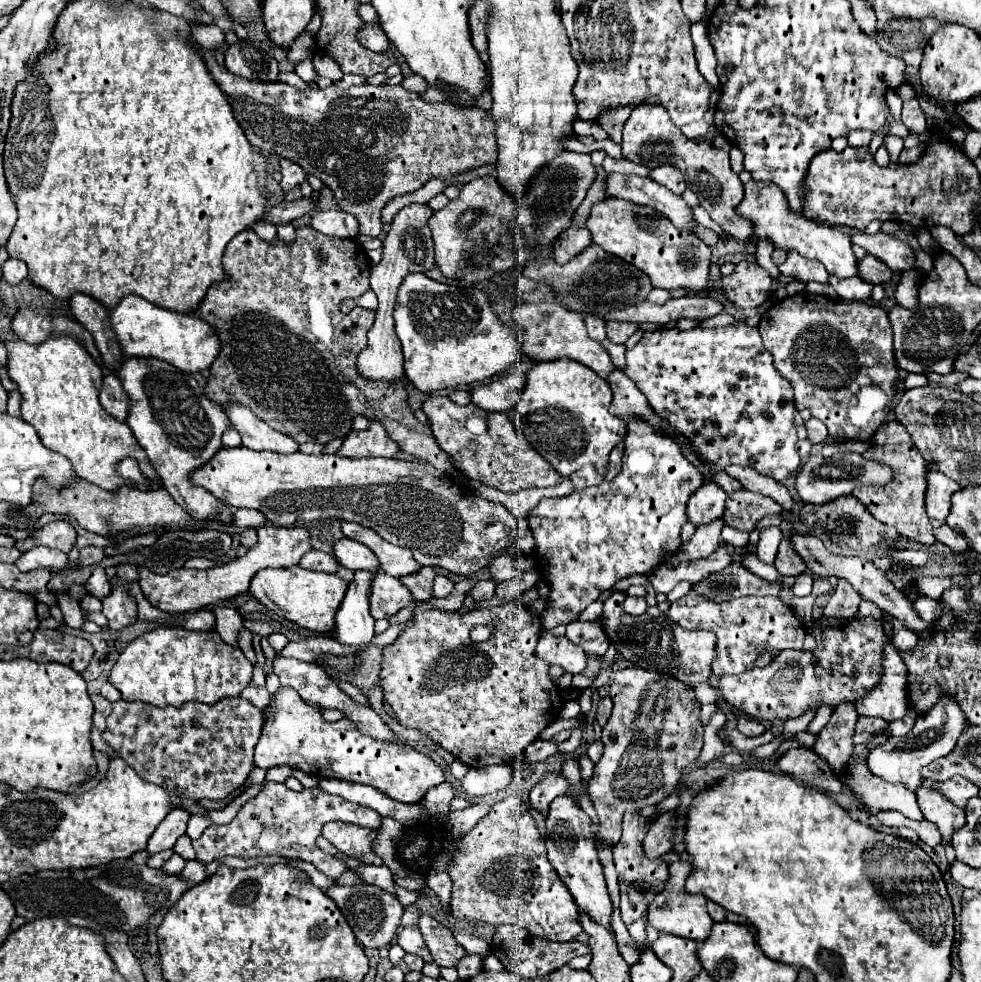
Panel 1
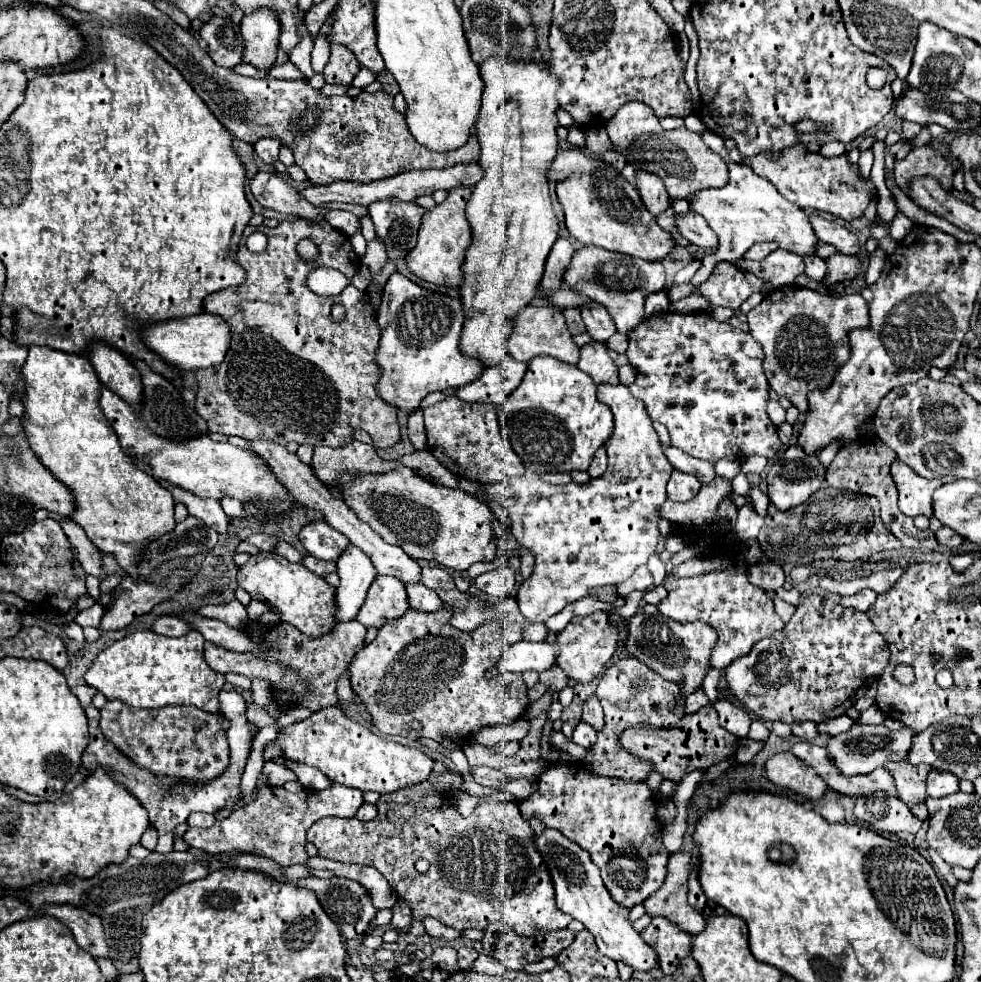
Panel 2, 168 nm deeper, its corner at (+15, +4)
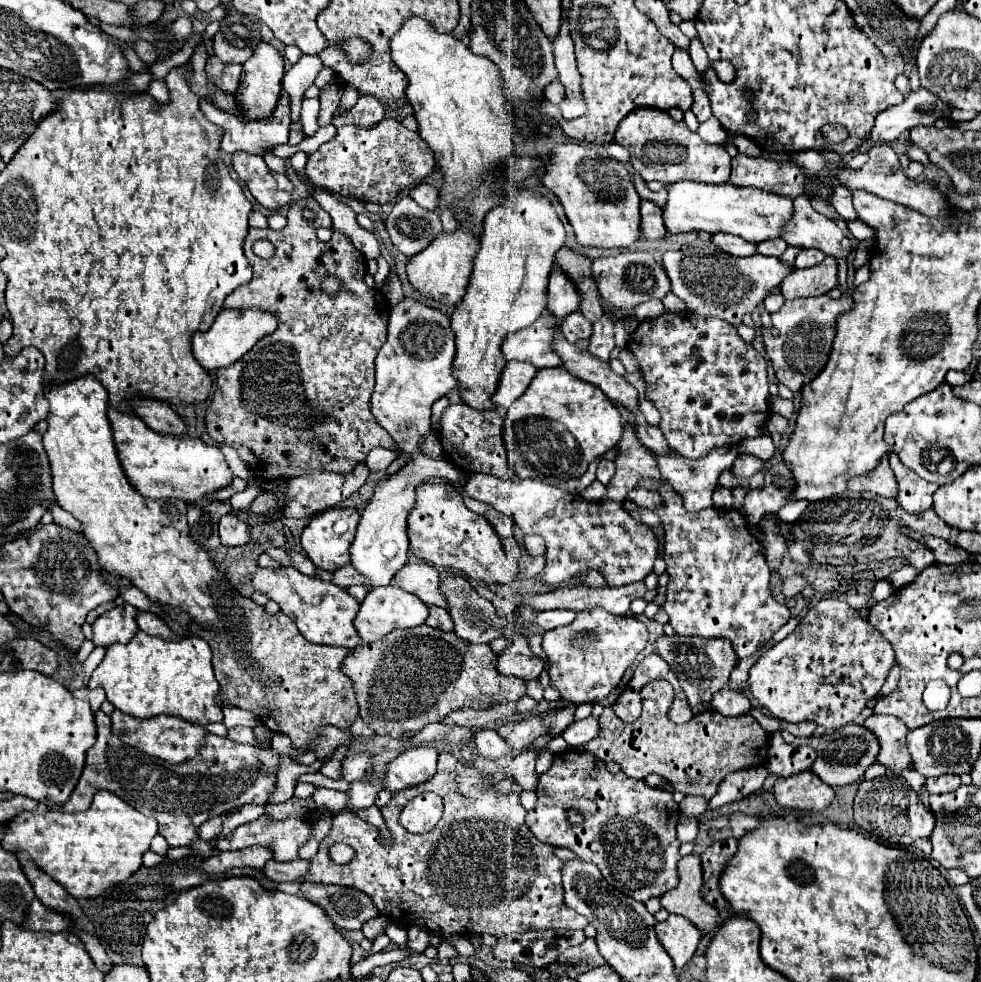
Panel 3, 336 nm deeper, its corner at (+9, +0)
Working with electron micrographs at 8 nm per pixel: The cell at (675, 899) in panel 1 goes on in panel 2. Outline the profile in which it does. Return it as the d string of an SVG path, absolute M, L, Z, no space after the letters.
M677 851L669 855L667 877L659 891L645 899L645 915L649 917L665 917L675 923L681 931L689 935L697 935L705 927L705 919L701 913L693 911L687 903L687 879L693 869L693 857L687 851Z

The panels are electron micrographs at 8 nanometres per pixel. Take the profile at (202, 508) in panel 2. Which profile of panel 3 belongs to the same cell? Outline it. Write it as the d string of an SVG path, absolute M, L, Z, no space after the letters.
M225 515L223 521L219 521L219 537L221 543L227 547L239 547L249 543L249 525L239 519L237 515Z

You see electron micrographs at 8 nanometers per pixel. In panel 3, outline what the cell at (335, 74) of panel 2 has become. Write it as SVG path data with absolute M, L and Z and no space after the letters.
M329 83L323 91L321 91L321 111L319 111L319 127L325 127L333 121L335 109L339 107L339 99L341 99L343 91L339 91L339 87L335 87L335 83Z

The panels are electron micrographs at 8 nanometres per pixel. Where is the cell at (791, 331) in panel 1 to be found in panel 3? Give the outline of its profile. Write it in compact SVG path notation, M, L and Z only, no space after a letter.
M843 293L839 299L819 295L785 301L779 311L771 313L773 329L763 329L763 341L767 355L773 361L777 379L793 393L799 393L803 383L813 379L823 369L823 363L827 363L827 355L831 353L831 343L835 337L835 317L843 311L849 311L849 307L851 295Z

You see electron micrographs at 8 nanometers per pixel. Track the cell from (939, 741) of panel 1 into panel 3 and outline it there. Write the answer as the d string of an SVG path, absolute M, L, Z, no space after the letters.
M847 725L839 727L835 731L825 731L825 735L819 739L817 745L817 759L811 765L811 771L827 785L831 787L843 787L849 783L855 783L863 779L863 773L869 765L875 763L875 755L879 753L879 743L871 731L867 731L861 725Z

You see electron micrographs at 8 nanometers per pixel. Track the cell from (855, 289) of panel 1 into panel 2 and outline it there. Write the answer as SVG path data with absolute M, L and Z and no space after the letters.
M817 257L817 259L803 259L803 261L805 261L805 273L811 279L815 279L817 283L825 283L825 279L827 279L827 265L825 265L825 261L821 257Z

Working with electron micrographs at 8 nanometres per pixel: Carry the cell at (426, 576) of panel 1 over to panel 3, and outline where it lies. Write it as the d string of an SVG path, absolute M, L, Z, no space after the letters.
M429 607L427 625L435 627L435 629L441 629L441 631L453 631L451 615L445 609L441 609L441 607Z

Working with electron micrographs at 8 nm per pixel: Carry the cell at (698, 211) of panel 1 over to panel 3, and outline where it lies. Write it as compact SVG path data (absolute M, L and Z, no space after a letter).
M779 237L777 239L767 239L767 241L757 245L757 251L761 255L775 255L775 257L779 257L785 249L787 249L787 243L783 239L779 239Z

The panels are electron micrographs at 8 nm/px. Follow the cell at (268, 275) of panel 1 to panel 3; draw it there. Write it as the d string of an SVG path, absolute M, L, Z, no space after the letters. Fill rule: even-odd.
M307 197L307 199L299 199L295 203L289 205L289 213L287 213L287 227L281 229L281 231L273 231L273 229L249 229L249 235L245 237L245 243L243 243L243 251L245 251L245 257L247 261L251 263L253 267L253 279L249 283L245 283L241 289L235 289L227 299L225 299L225 307L235 307L235 309L243 309L243 307L259 307L259 309L265 309L265 311L271 311L277 315L279 319L279 329L273 333L273 335L267 335L265 339L261 339L245 357L241 357L237 363L229 365L229 367L223 367L217 371L217 391L213 393L211 397L211 405L207 409L207 417L205 417L205 425L207 425L207 433L209 437L215 441L215 443L223 443L223 445L231 445L239 457L247 463L247 467L251 469L253 477L255 479L265 479L265 481L275 481L275 479L293 479L293 477L301 477L301 475L307 475L307 473L315 473L315 471L333 471L333 473L339 473L339 475L345 475L345 473L351 473L355 469L355 465L359 463L365 463L365 457L369 455L369 451L373 447L385 447L385 449L395 449L395 441L391 439L391 435L387 435L387 431L383 431L383 427L379 427L379 423L375 423L375 417L371 415L371 391L375 387L375 357L381 349L381 345L385 343L387 339L387 321L389 321L389 311L391 307L387 307L387 299L381 297L375 289L369 289L365 283L363 283L363 277L365 277L365 271L367 271L367 259L363 259L363 255L359 255L359 251L355 249L355 245L351 243L351 239L341 233L341 231L335 231L331 235L331 239L327 243L319 241L317 239L317 227L333 227L331 223L331 217L327 211L323 211L319 207L319 203L315 203L315 199ZM301 209L313 209L317 213L315 221L305 221L303 215L301 215ZM257 239L269 239L273 245L275 245L275 257L271 259L259 259L255 257L255 253L251 251L251 245L257 241ZM327 275L335 275L337 279L341 279L343 287L341 291L331 297L327 293L323 293L321 289L321 283Z

